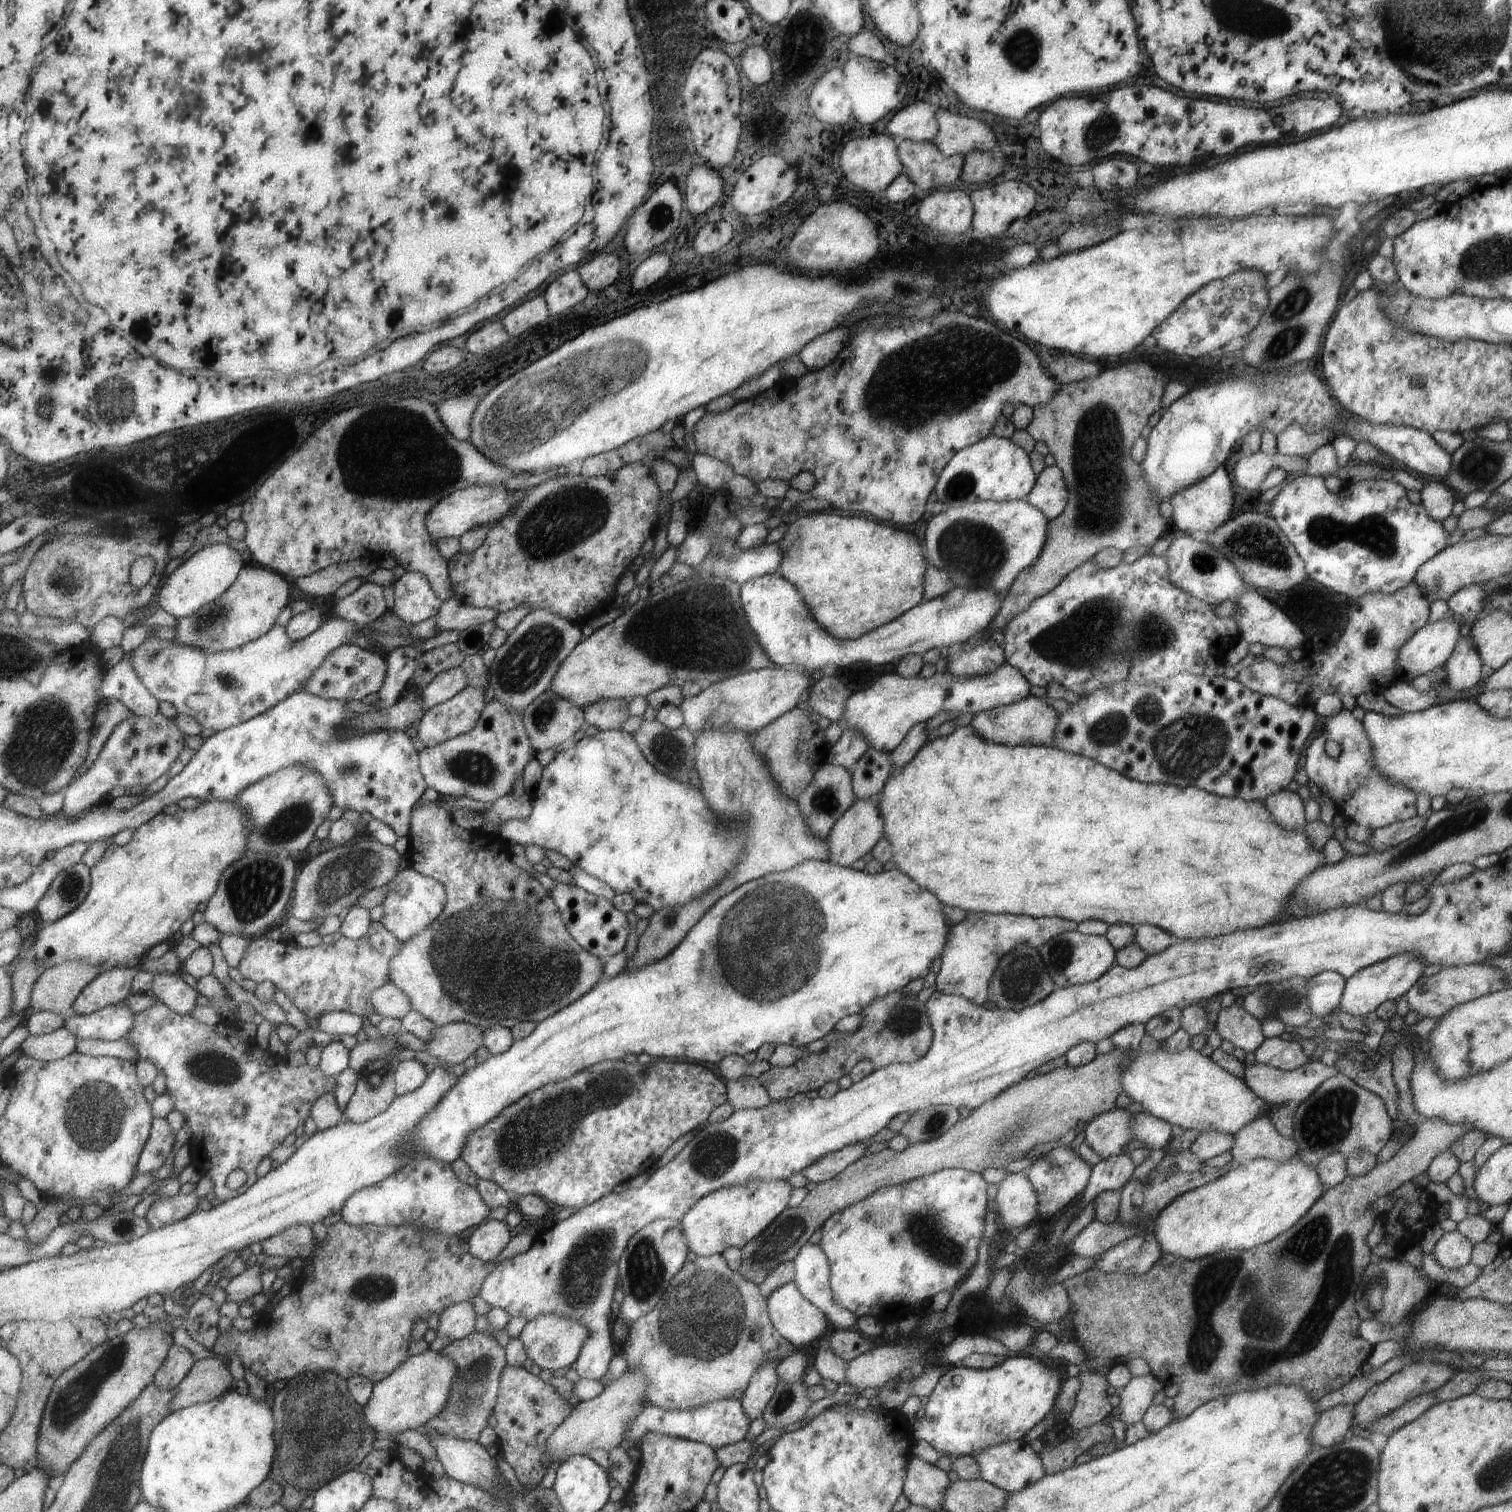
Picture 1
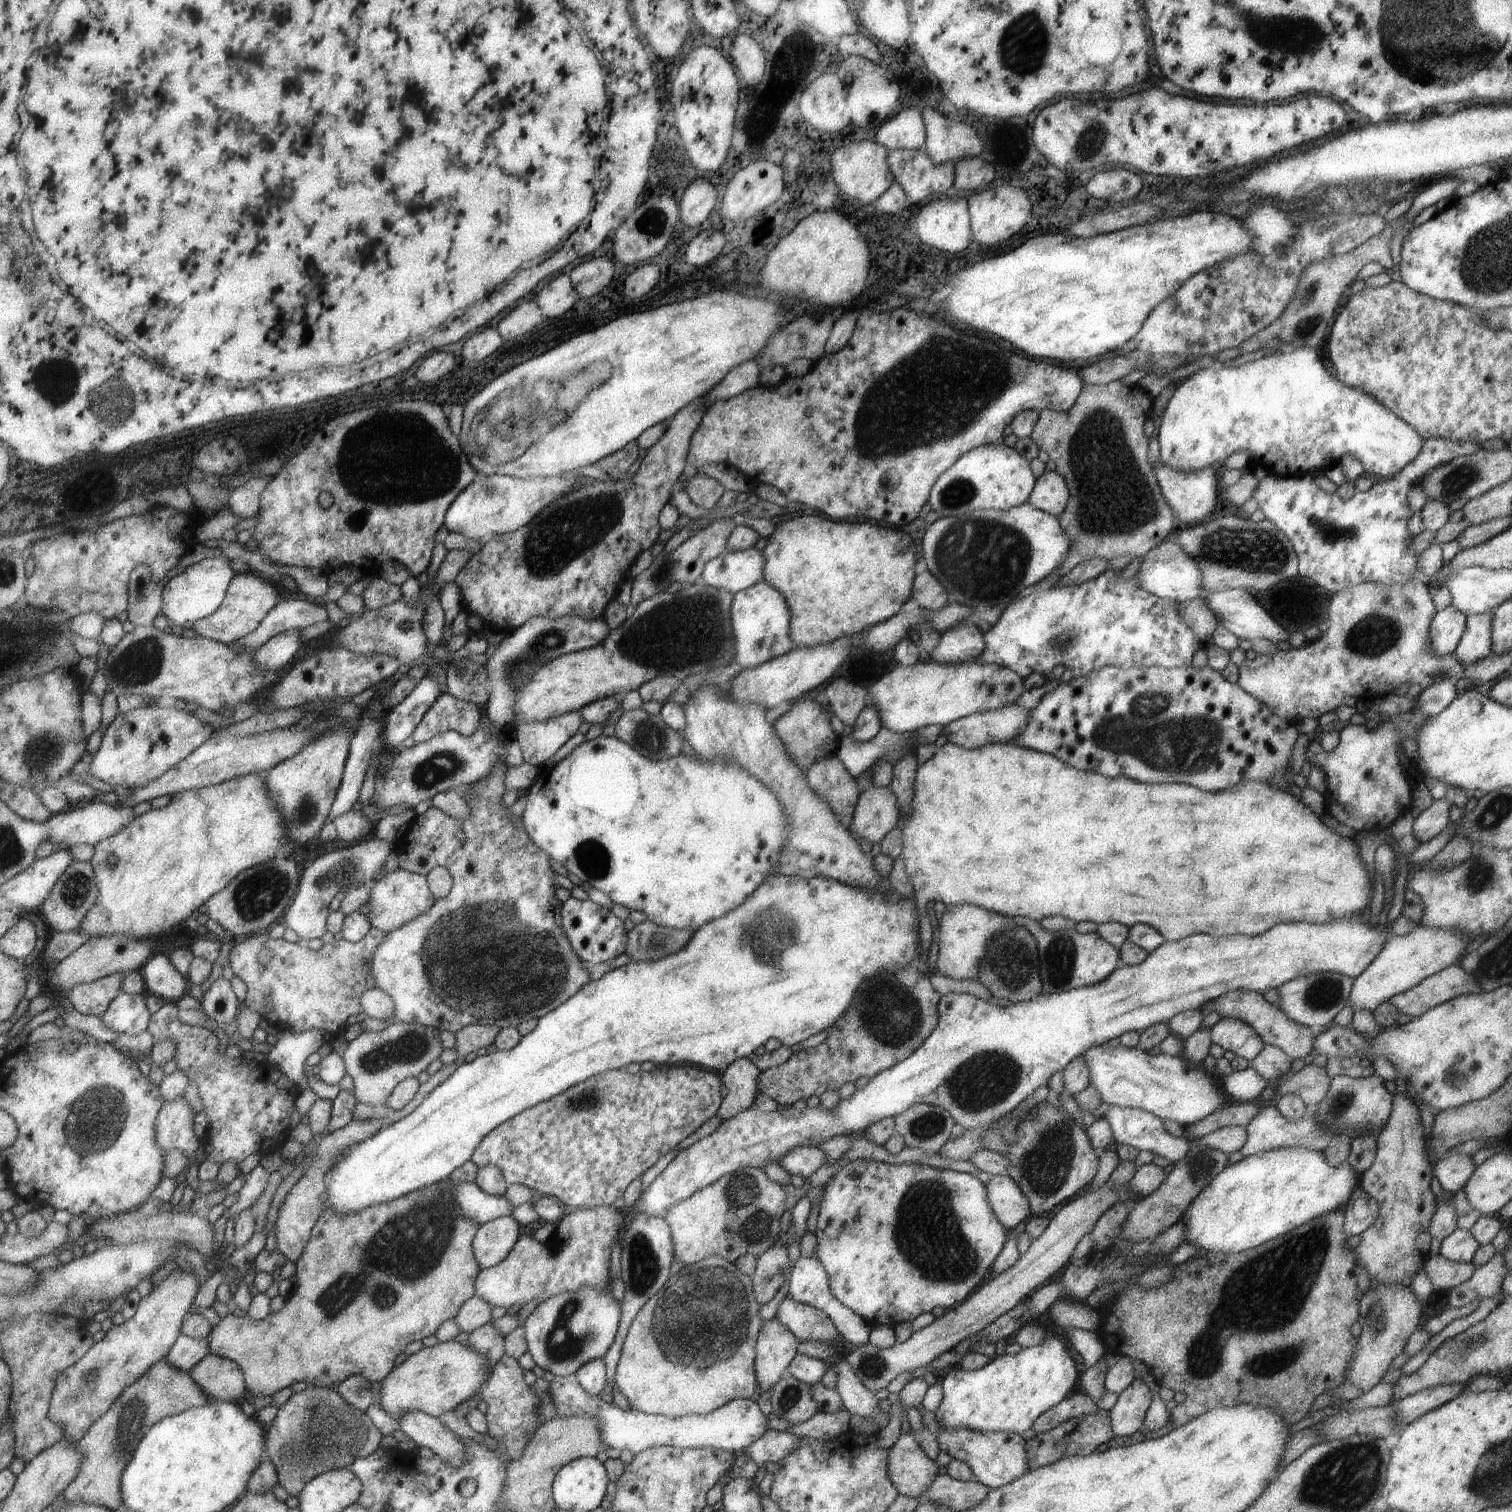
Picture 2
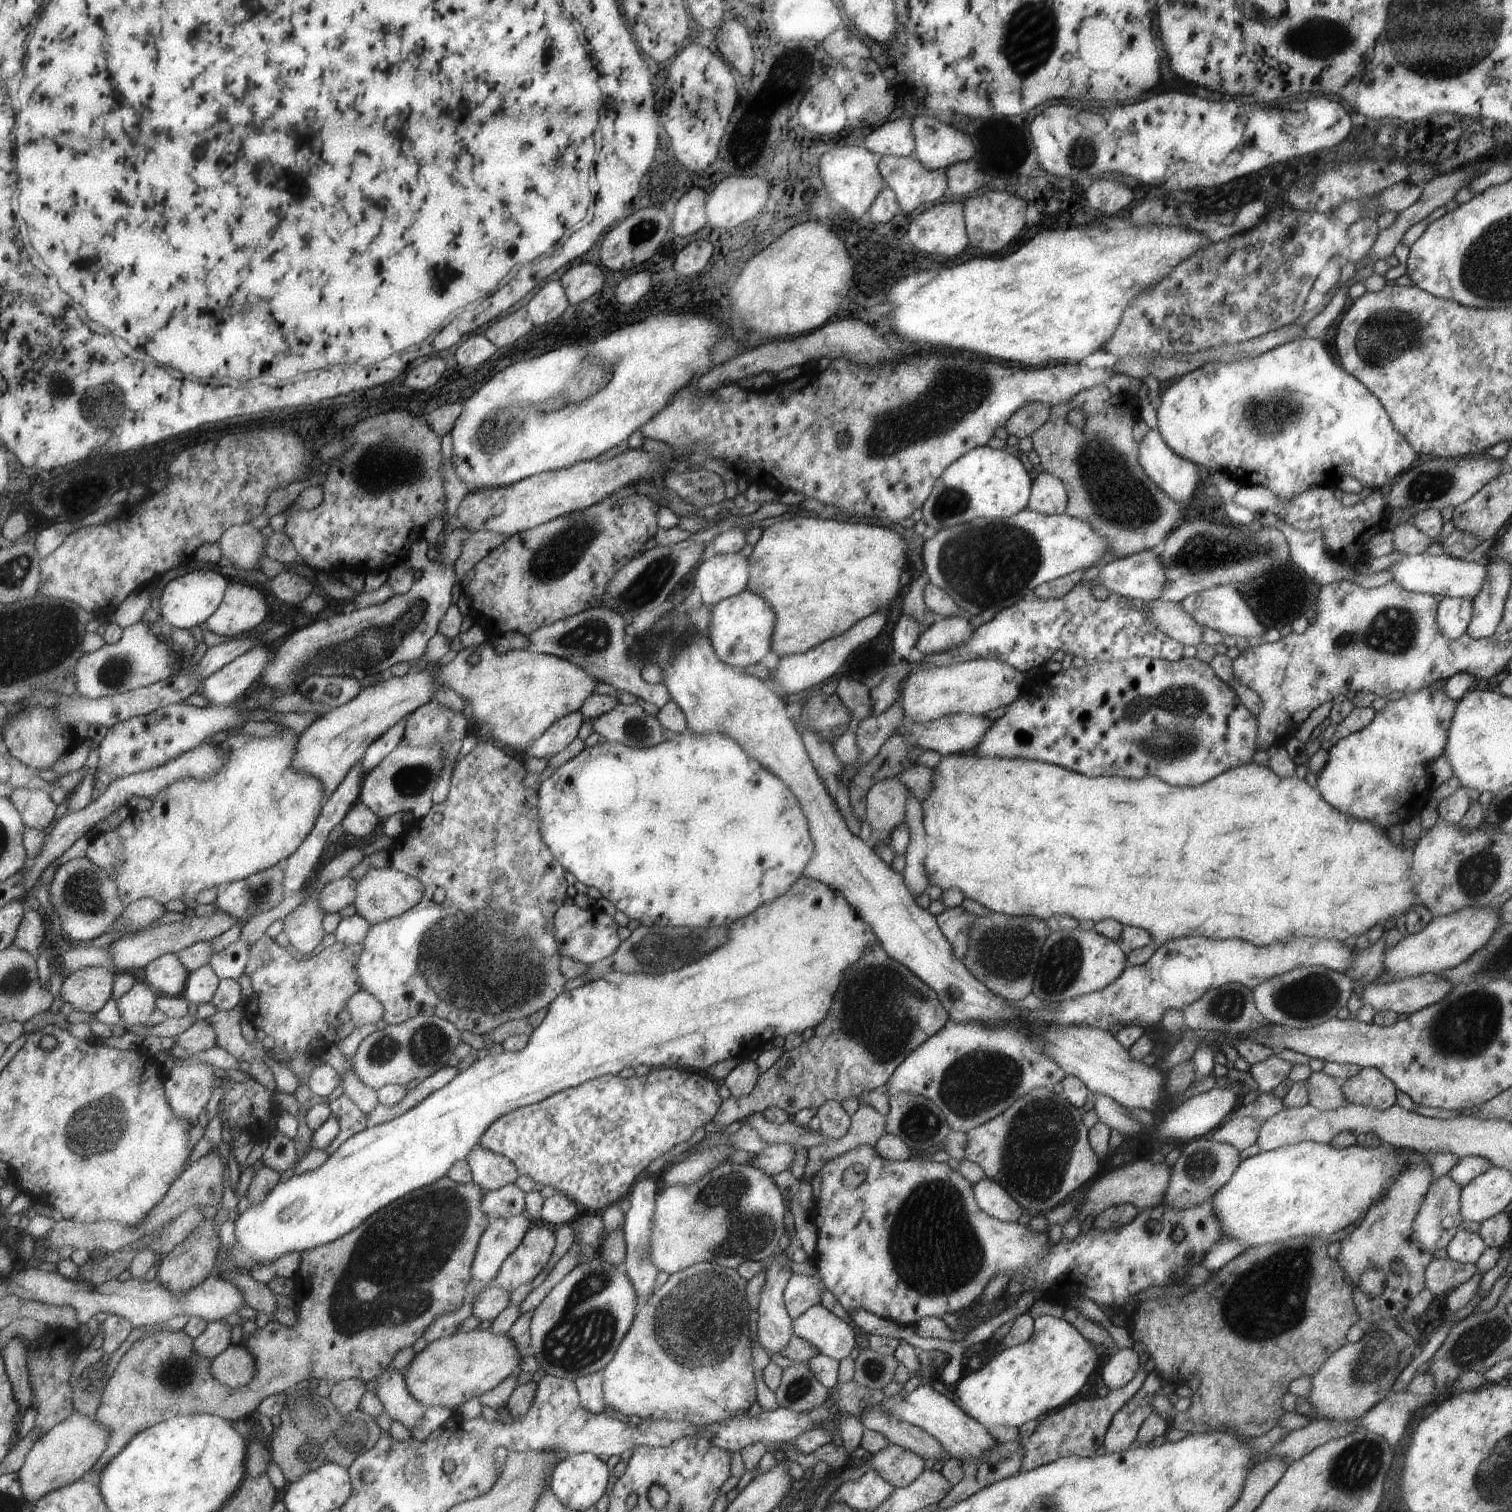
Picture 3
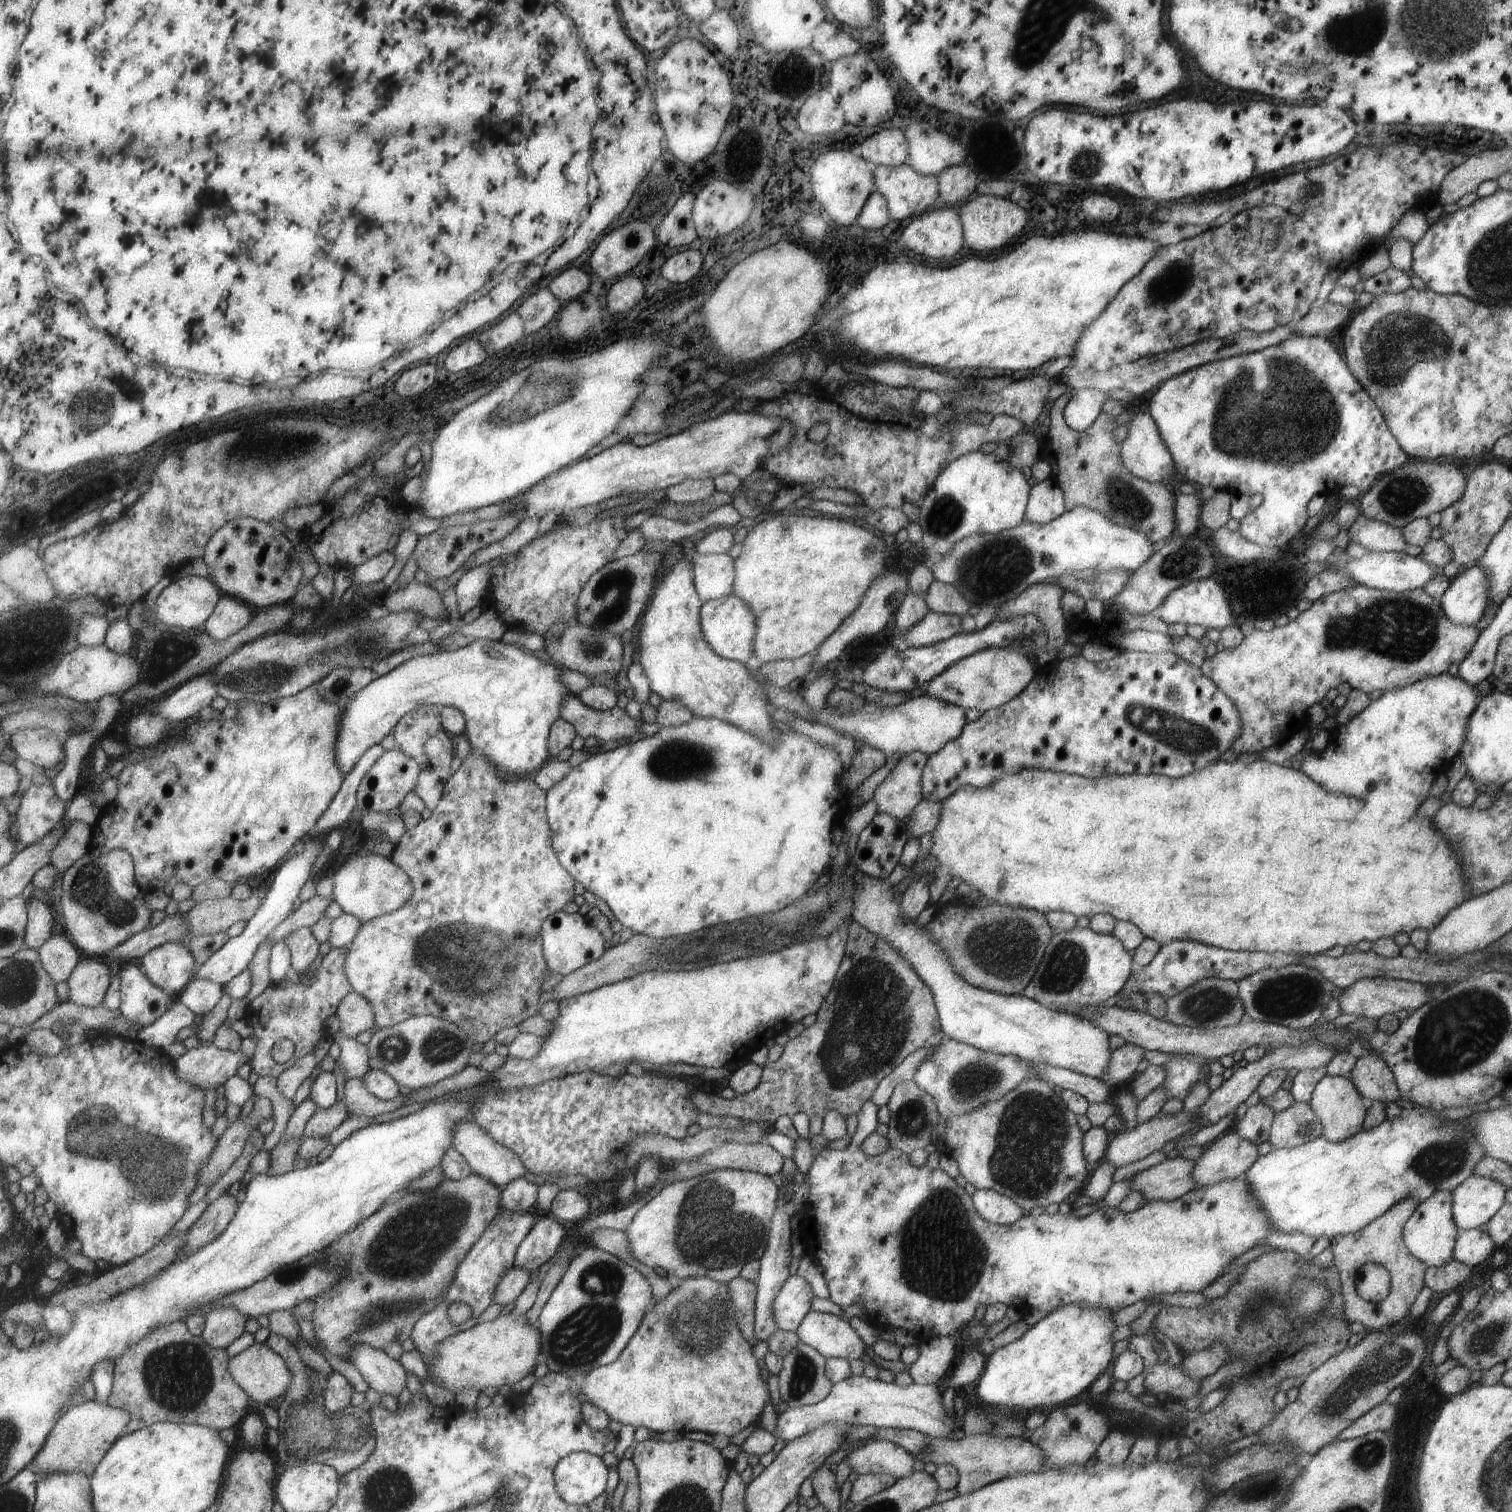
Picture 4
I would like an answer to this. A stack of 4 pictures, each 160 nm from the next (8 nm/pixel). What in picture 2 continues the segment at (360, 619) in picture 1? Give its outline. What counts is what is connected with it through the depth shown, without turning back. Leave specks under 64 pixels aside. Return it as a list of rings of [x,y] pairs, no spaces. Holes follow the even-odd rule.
[[[291,597],[282,600],[271,612],[265,617],[262,625],[253,633],[248,634],[245,638],[238,640],[231,646],[236,651],[251,649],[256,651],[261,648],[271,638],[292,628],[305,628],[313,626],[317,622],[329,620],[329,610],[320,600],[313,600],[309,597],[303,599]]]

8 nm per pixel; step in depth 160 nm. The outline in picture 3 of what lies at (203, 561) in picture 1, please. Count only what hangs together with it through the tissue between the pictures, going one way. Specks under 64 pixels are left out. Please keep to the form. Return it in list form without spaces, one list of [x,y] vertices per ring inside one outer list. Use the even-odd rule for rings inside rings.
[[[199,569],[186,573],[182,577],[176,577],[169,581],[162,590],[160,596],[161,616],[172,626],[196,632],[200,624],[206,622],[219,610],[226,597],[229,583],[229,577],[215,570]]]

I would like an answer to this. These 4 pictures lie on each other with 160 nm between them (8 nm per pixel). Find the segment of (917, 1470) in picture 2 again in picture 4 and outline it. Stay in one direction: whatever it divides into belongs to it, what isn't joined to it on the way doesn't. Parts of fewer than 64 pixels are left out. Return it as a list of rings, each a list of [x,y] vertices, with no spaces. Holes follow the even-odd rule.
[[[867,1441],[864,1446],[856,1450],[849,1450],[847,1448],[845,1458],[847,1459],[850,1469],[859,1475],[866,1474],[886,1474],[893,1475],[896,1480],[906,1477],[912,1473],[911,1466],[913,1466],[914,1456],[909,1454],[901,1446],[893,1444],[889,1441]]]

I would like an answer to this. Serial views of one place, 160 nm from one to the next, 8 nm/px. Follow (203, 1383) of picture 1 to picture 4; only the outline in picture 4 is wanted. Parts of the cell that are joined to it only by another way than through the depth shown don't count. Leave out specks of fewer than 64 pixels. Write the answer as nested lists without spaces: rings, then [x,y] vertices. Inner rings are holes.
[[[253,1343],[253,1346],[240,1352],[229,1360],[229,1370],[234,1381],[242,1386],[251,1396],[253,1402],[269,1403],[275,1401],[275,1398],[284,1396],[287,1389],[290,1388],[290,1382],[294,1380],[287,1361],[275,1352],[267,1343]]]

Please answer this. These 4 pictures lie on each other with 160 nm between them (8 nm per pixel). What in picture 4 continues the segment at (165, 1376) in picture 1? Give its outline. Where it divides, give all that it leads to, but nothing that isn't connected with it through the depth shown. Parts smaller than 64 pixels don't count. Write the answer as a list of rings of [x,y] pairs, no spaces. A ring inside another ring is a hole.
[[[233,1307],[216,1308],[207,1318],[202,1337],[212,1347],[227,1349],[245,1332],[248,1318]]]

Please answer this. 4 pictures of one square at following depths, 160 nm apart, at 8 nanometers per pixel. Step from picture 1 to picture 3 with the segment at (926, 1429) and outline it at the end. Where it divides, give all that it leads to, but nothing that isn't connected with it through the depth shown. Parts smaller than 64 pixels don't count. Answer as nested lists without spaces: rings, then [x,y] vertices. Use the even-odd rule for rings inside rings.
[[[1033,1318],[1032,1335],[1021,1344],[995,1354],[979,1370],[969,1371],[955,1384],[954,1403],[985,1427],[1016,1426],[1057,1410],[1071,1400],[1097,1366],[1094,1346],[1062,1318]]]

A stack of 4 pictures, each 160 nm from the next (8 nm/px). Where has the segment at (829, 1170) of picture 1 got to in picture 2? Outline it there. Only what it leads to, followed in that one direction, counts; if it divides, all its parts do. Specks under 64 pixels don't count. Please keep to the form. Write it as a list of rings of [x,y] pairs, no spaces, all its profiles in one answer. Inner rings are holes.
[[[795,1147],[793,1150],[787,1151],[778,1161],[779,1166],[786,1170],[790,1175],[796,1174],[806,1180],[825,1160],[829,1163],[825,1153],[819,1147]]]

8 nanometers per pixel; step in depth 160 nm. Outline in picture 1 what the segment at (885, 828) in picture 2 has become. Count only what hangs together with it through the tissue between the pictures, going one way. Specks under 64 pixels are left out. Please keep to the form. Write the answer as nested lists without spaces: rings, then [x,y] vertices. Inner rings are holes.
[[[871,796],[867,799],[856,799],[846,808],[841,816],[828,830],[826,848],[828,849],[826,860],[840,867],[850,867],[855,860],[865,856],[873,845],[882,837],[883,819],[879,812],[879,797]]]

